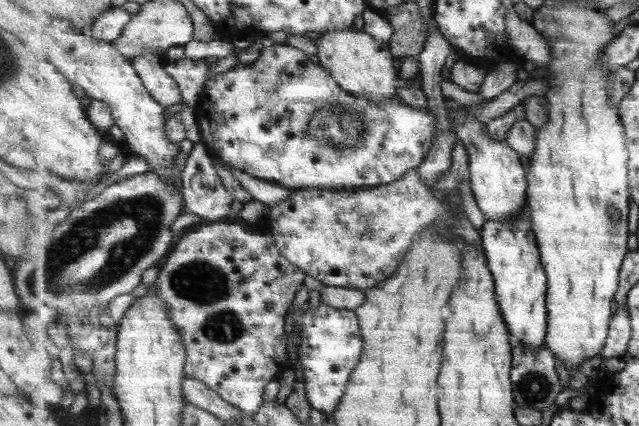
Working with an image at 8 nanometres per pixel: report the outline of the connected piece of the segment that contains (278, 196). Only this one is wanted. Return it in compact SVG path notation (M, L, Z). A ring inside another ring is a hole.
M220 161L220 164L222 164L224 168L228 168L228 170L232 171L238 177L242 186L246 190L249 190L250 194L254 195L255 200L262 202L265 206L280 204L289 198L289 196L293 193L293 189L283 187L278 183L254 178L254 176L250 176L246 172L232 169L232 167L228 167L228 164L224 163L224 161Z

